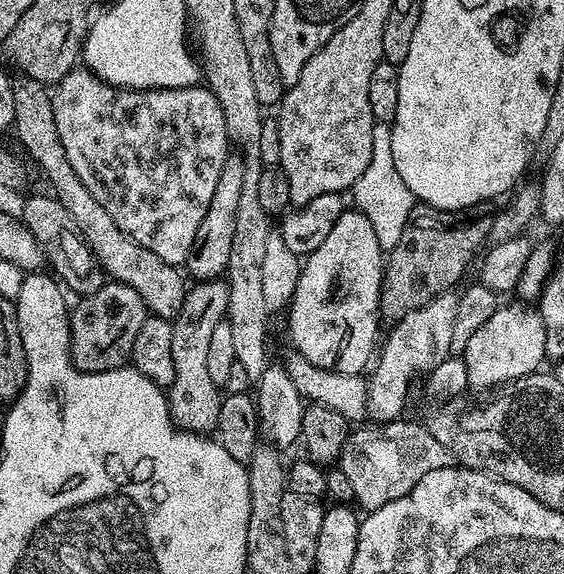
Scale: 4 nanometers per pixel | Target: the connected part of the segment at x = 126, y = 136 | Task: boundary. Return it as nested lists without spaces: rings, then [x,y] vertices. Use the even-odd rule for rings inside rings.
[[[77,66],[72,69],[66,78],[61,80],[52,97],[55,122],[58,126],[59,138],[66,150],[66,156],[70,158],[70,166],[74,166],[74,174],[90,190],[94,198],[103,206],[110,218],[118,222],[118,226],[134,242],[146,246],[150,254],[158,254],[162,262],[177,266],[187,265],[194,238],[198,238],[198,228],[202,226],[202,218],[206,218],[206,210],[210,210],[210,200],[214,198],[214,190],[218,187],[218,174],[222,174],[222,166],[228,161],[230,155],[230,137],[227,131],[222,130],[222,117],[220,104],[213,97],[211,88],[197,86],[195,88],[118,88],[115,84],[108,84],[105,80],[88,71],[87,67]]]

